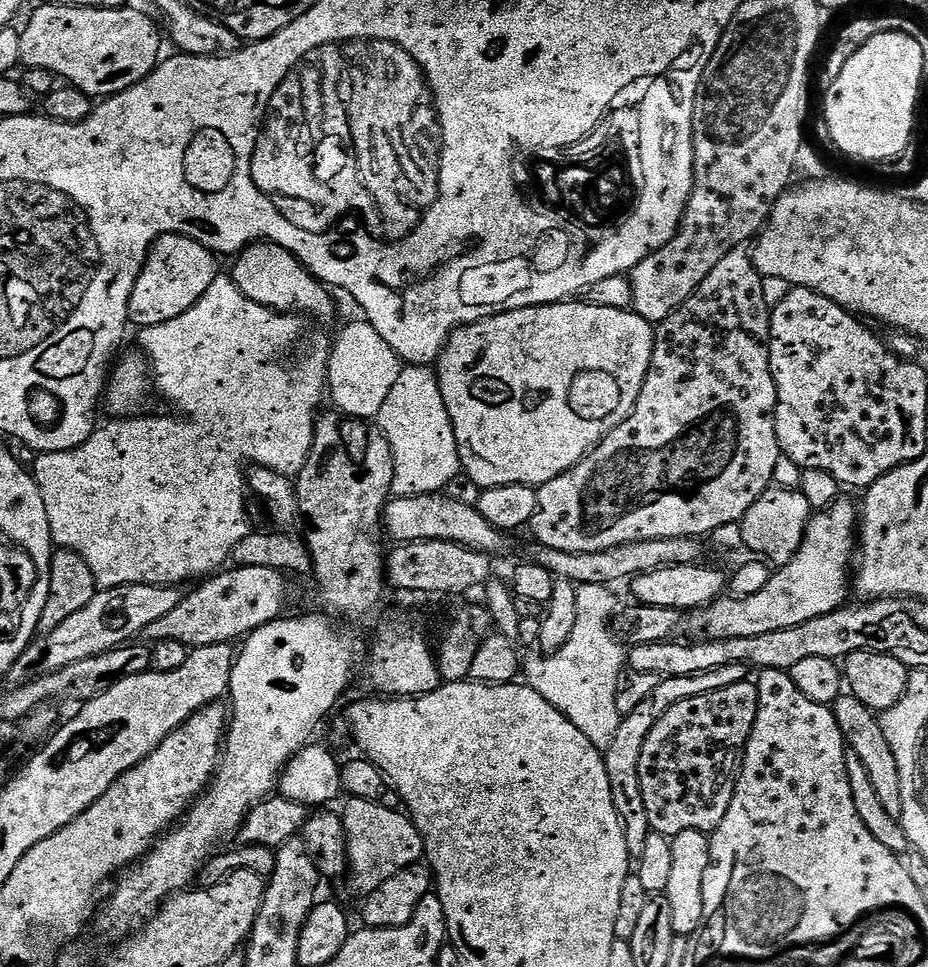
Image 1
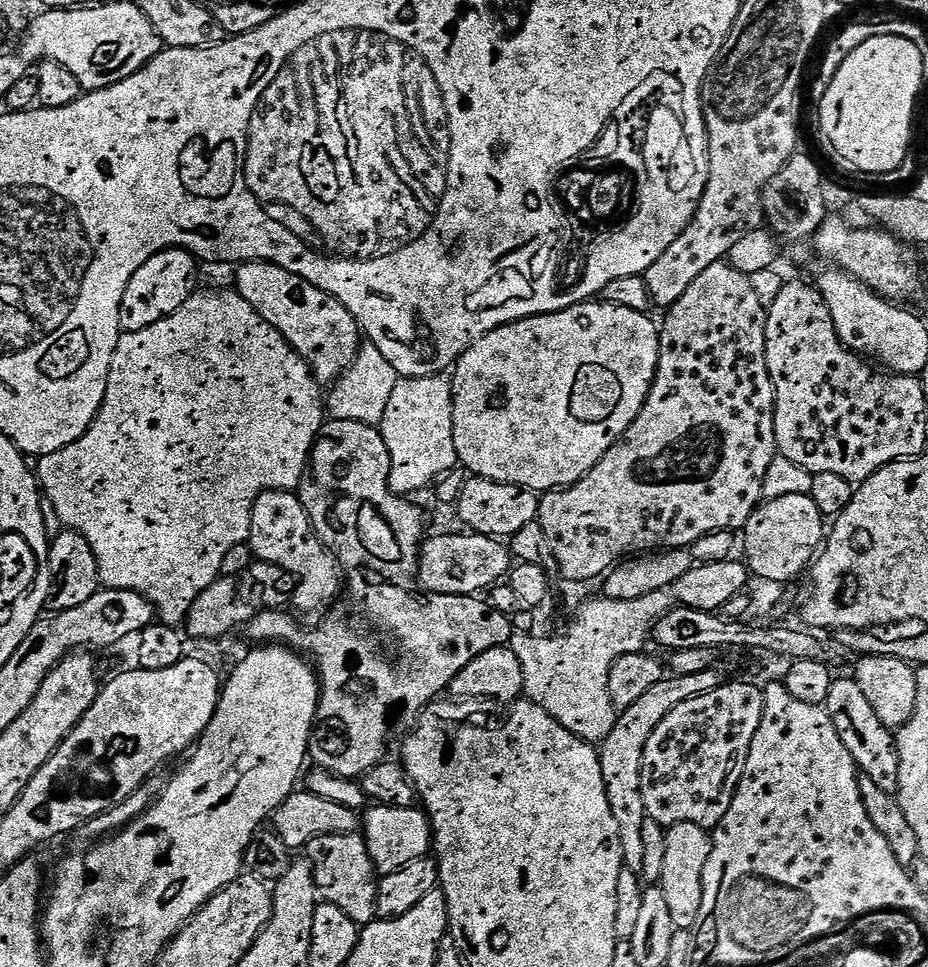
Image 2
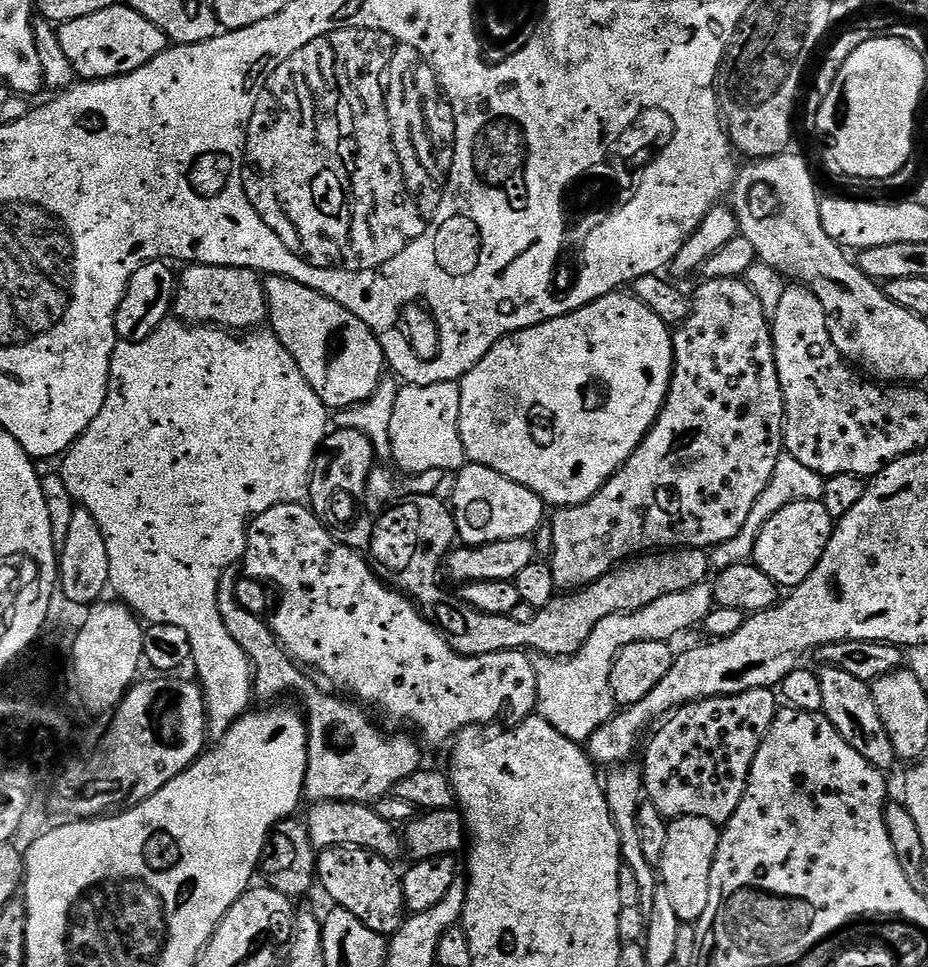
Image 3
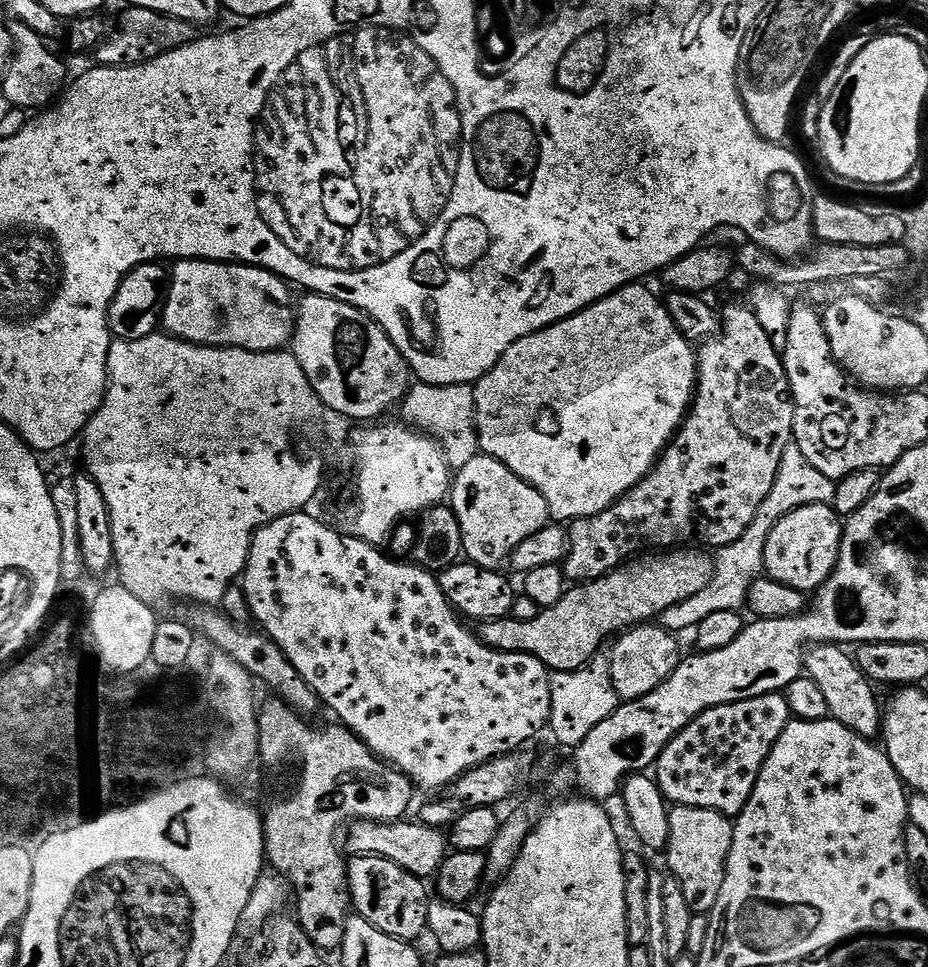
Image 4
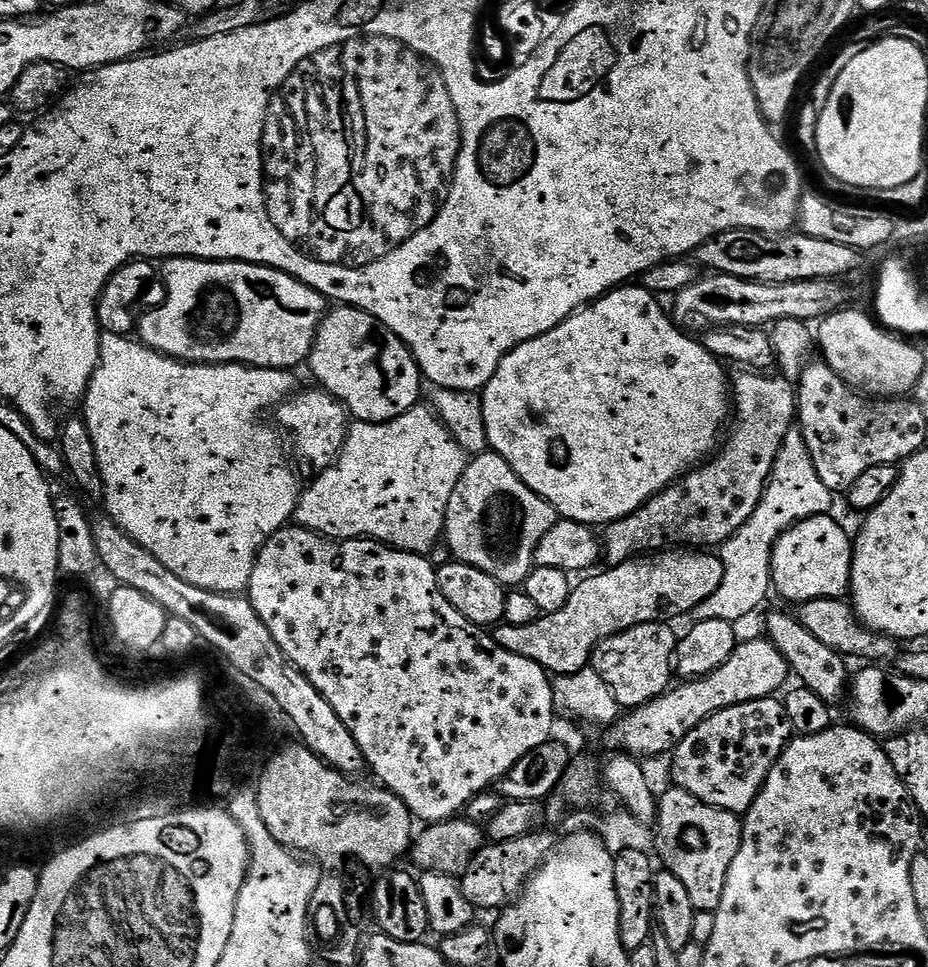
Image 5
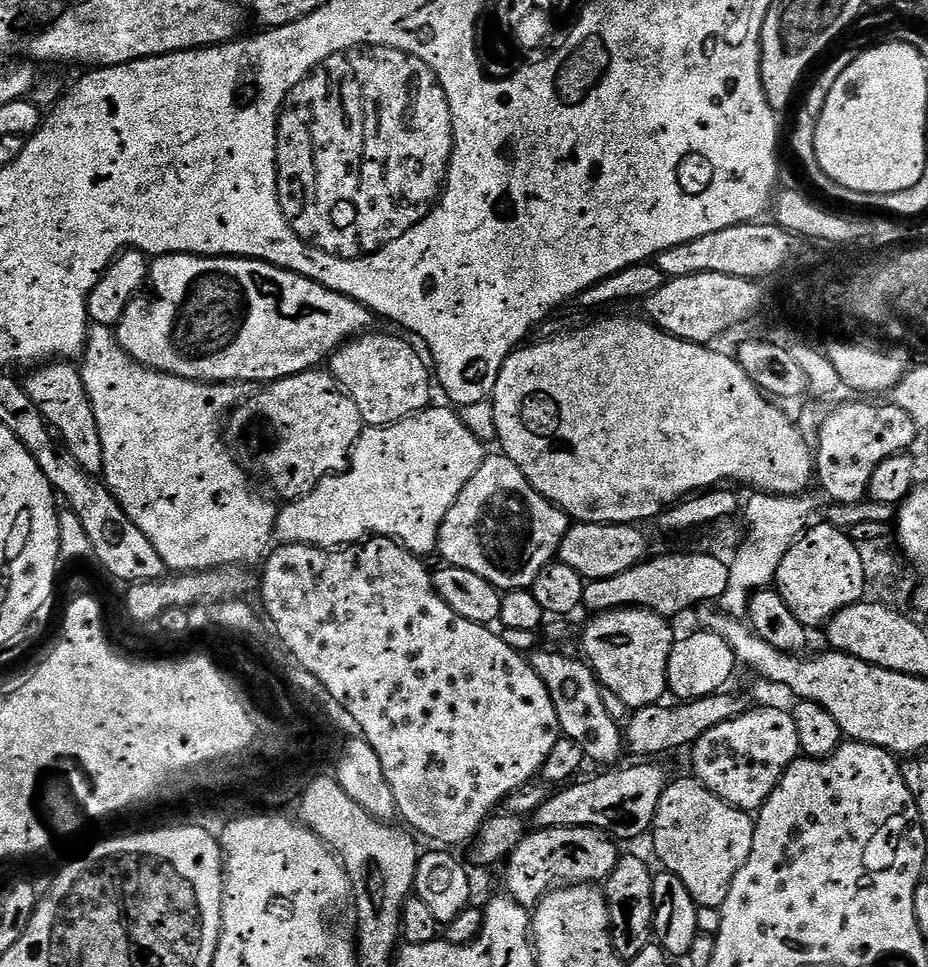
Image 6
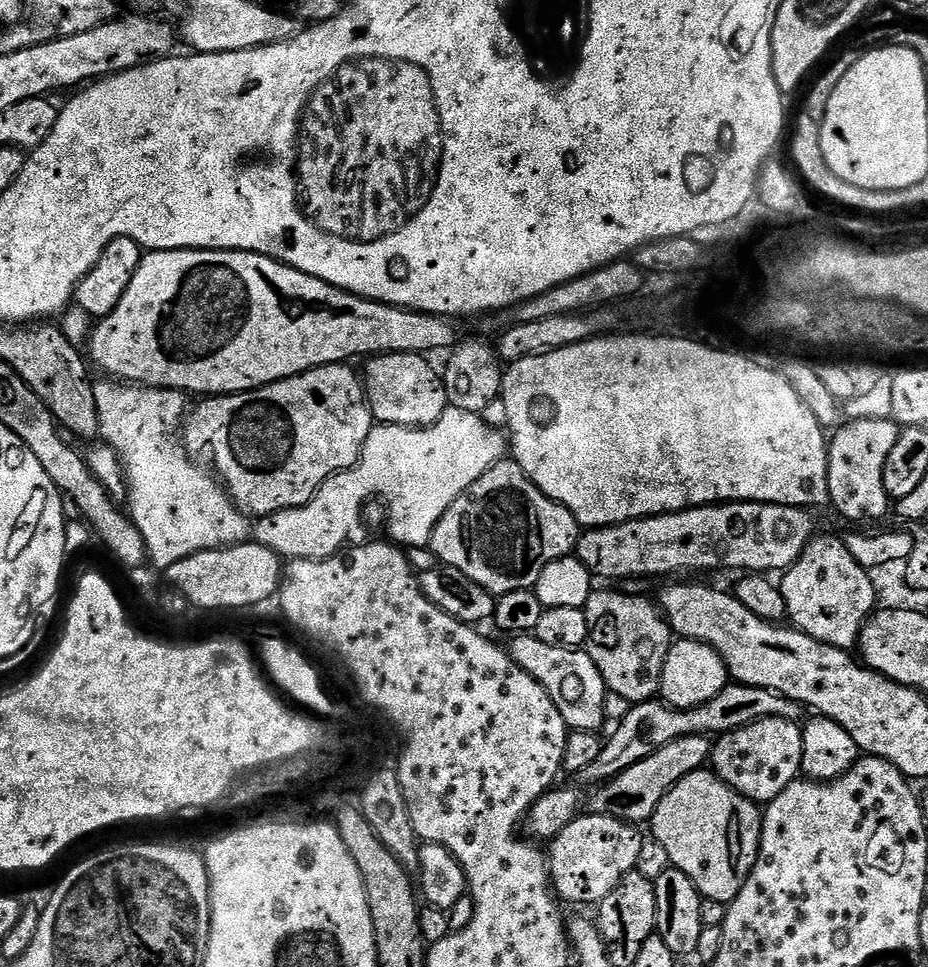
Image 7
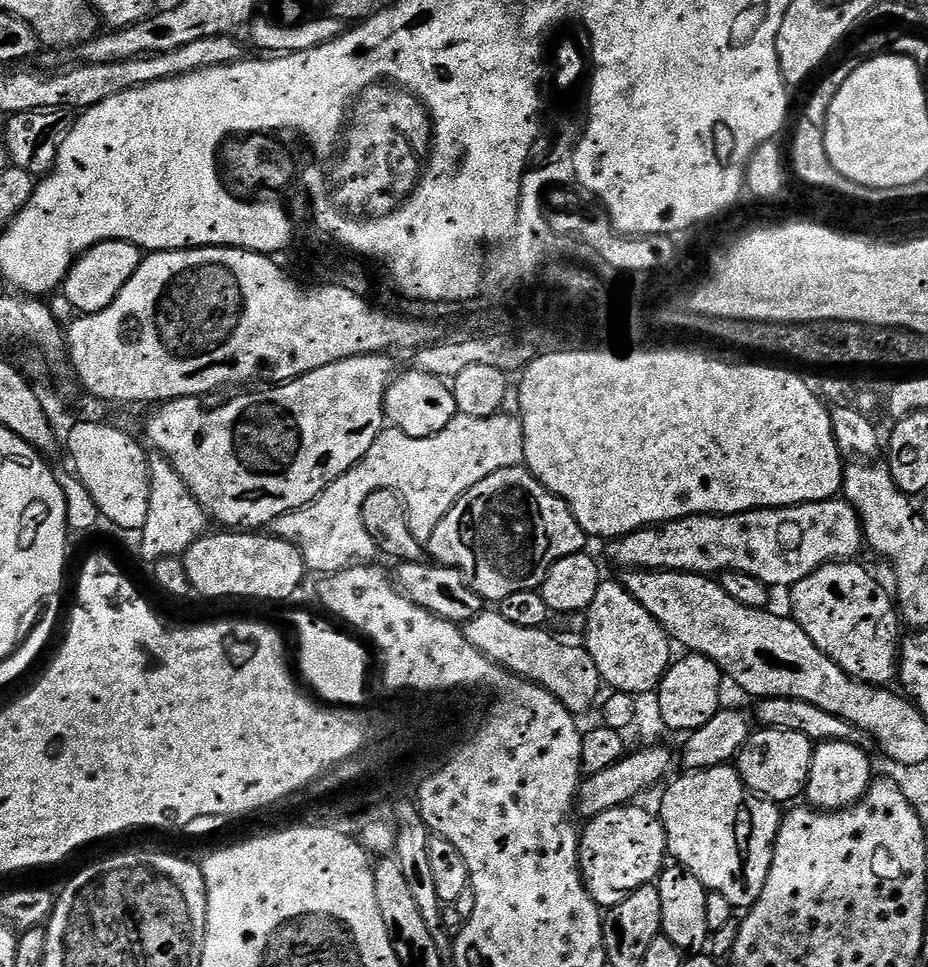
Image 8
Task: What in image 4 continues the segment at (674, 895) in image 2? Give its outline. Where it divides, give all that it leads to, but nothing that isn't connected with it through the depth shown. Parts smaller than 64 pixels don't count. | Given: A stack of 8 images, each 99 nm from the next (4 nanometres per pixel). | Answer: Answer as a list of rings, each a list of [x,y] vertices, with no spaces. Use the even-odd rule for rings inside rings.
[[[676,806],[670,811],[670,842],[666,849],[671,879],[682,886],[686,902],[693,913],[711,912],[718,894],[722,891],[722,882],[726,874],[726,862],[732,845],[734,824],[721,812],[695,808],[694,806]]]

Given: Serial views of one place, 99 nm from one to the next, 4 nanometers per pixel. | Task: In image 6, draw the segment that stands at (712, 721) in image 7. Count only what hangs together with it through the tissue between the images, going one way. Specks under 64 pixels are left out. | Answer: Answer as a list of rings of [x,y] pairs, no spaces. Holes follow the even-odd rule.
[[[721,690],[713,696],[686,700],[673,703],[673,708],[664,708],[660,704],[651,704],[648,708],[637,708],[627,717],[626,724],[626,748],[632,751],[636,758],[660,758],[663,752],[672,752],[675,748],[687,749],[696,743],[706,730],[712,730],[722,722],[728,722],[730,718],[736,718],[752,711],[757,703],[756,696],[752,692],[732,692],[733,690]]]

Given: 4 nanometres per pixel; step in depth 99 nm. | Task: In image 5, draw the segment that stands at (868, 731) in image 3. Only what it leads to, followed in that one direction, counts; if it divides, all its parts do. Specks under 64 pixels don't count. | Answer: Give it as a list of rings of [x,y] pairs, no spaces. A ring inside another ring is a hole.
[[[788,612],[770,613],[766,636],[772,641],[772,645],[780,651],[782,658],[786,658],[791,675],[795,679],[797,676],[800,679],[797,681],[803,687],[809,688],[814,694],[818,694],[818,698],[822,698],[822,702],[836,706],[836,703],[843,696],[845,699],[849,695],[849,661],[830,646],[826,646],[826,642],[818,642],[818,638],[814,638],[814,634],[810,634],[810,630],[806,630],[806,626],[802,626],[793,613],[792,616]]]

